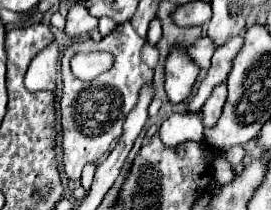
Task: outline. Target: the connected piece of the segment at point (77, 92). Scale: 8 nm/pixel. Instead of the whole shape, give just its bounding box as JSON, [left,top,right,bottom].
[61,23,153,181]

